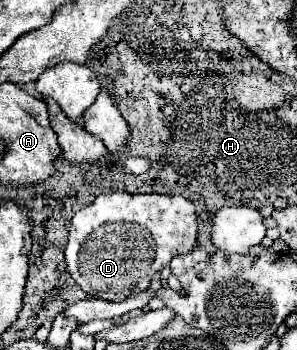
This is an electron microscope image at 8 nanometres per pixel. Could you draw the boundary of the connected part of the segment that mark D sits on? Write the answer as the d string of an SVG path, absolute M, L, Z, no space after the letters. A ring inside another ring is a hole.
M114 192L114 194L100 194L94 198L92 204L78 210L68 228L68 244L66 244L66 266L76 280L76 284L104 300L122 302L134 292L146 290L150 284L148 280L160 272L170 260L178 254L188 254L194 250L198 238L198 226L194 220L192 204L186 198L162 198L152 194L128 194L128 192Z

